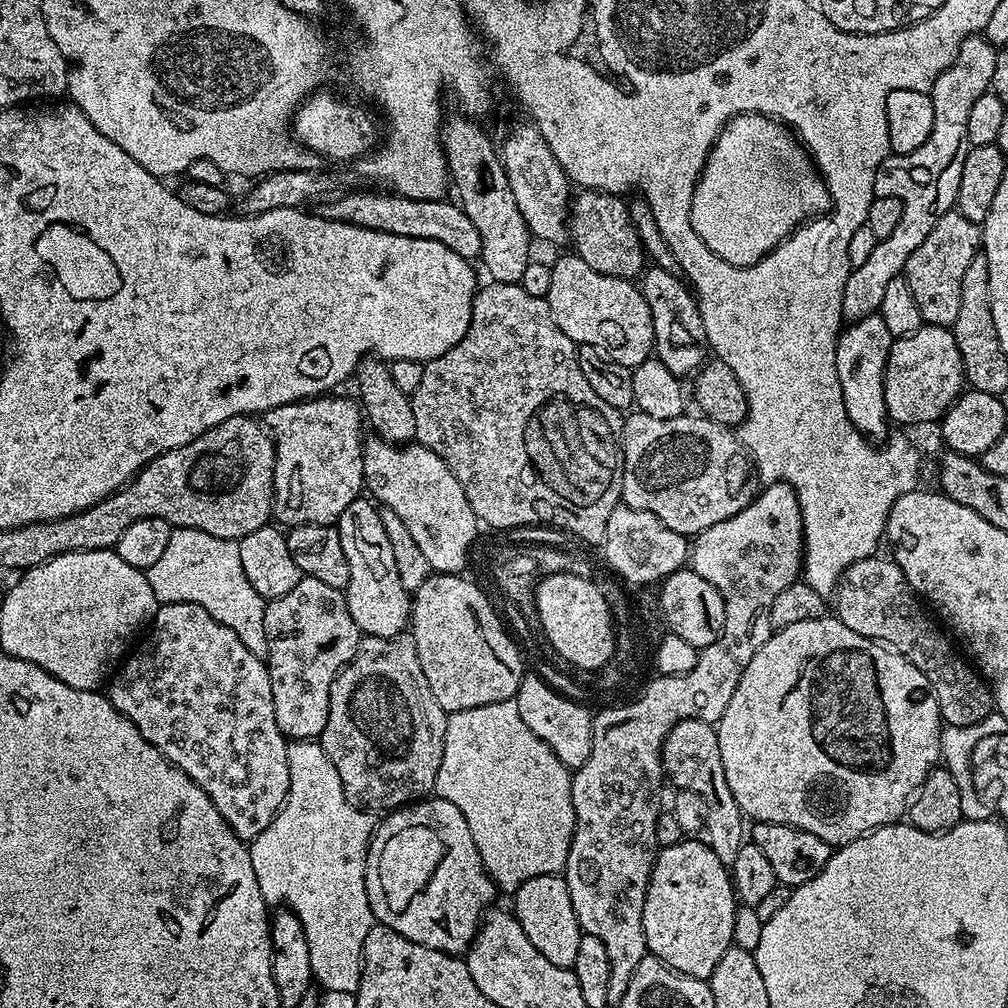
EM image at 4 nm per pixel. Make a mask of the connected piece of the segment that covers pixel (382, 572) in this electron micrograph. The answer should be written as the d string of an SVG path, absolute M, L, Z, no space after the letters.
M361 498L350 502L338 521L342 550L350 562L350 582L346 589L348 609L364 636L390 638L399 636L410 624L410 594L398 578L394 566L394 550L382 530L380 508L371 499Z

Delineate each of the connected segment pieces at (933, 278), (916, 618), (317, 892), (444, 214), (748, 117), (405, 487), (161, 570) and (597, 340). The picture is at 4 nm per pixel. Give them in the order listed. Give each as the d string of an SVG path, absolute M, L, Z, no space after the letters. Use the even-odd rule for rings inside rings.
M953 210L942 214L942 218L934 223L934 228L911 254L902 273L910 286L910 294L914 294L914 302L918 302L920 319L924 324L951 328L962 303L962 277L981 248L981 225L970 221L961 212Z
M877 554L855 560L840 575L834 593L836 619L850 626L854 634L862 634L875 640L891 648L893 652L899 652L911 664L918 666L918 670L926 674L938 698L940 718L945 725L965 728L993 715L991 687L963 655L960 657L956 653L957 645L951 639L948 641L936 629L937 621L930 615L921 597L917 596L915 590L906 582L906 574L902 574L895 560L891 558L883 560L882 556Z
M294 740L288 746L288 765L290 766L290 786L288 787L288 796L284 800L284 805L280 807L280 812L262 830L262 834L255 836L248 844L248 853L250 862L254 865L254 878L258 878L258 890L262 890L262 898L270 906L276 906L279 900L285 900L287 907L302 922L302 930L306 930L306 942L310 942L310 966L312 975L317 985L321 984L324 992L332 990L350 991L356 993L360 985L360 965L364 963L364 943L366 934L370 934L374 923L374 917L370 910L370 902L366 894L366 878L364 877L364 863L368 857L368 844L372 840L372 833L376 831L378 823L377 817L373 813L355 808L346 798L342 790L342 778L338 778L338 770L334 770L334 762L326 758L326 750L316 740Z
M345 190L335 198L328 198L319 205L318 215L324 220L337 220L338 222L346 222L347 224L353 224L354 226L362 226L363 228L369 228L370 230L378 230L382 234L398 234L399 236L405 236L406 238L426 238L427 240L433 240L434 242L442 242L442 246L446 246L446 250L454 250L454 254L458 254L463 260L469 262L476 262L480 260L480 251L482 250L482 234L478 234L478 229L474 226L474 222L470 222L470 218L465 214L463 208L460 207L459 203L450 202L451 199L445 198L443 200L419 200L418 198L410 198L409 196L398 196L395 194L387 194L385 191L376 190L380 192L351 192L351 190Z
M742 112L725 124L706 158L694 190L690 220L694 232L716 255L735 268L749 268L759 264L800 224L823 217L831 206L827 179L820 175L799 139L779 120L759 116L757 112Z
M379 438L372 439L365 439L362 458L367 495L377 505L394 510L394 514L402 518L433 573L463 573L468 551L476 540L478 521L474 510L470 510L470 502L466 502L458 478L454 478L438 454L423 448L419 442L401 446Z
M173 528L170 546L162 553L162 558L146 570L150 590L154 590L160 604L190 602L202 606L222 626L230 626L238 638L250 650L250 654L264 658L268 655L266 626L264 625L263 596L250 586L246 570L242 570L240 545L234 540L223 540L202 530L193 528Z
M571 259L558 261L550 274L546 299L558 330L578 346L598 346L598 350L606 350L614 362L622 362L622 366L630 369L637 368L654 352L654 322L643 291L637 285L635 288L632 280L599 275L588 268L586 262Z

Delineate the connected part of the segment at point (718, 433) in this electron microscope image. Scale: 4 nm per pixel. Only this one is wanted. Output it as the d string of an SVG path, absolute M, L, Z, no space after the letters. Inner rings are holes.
M632 410L624 416L624 477L622 478L622 490L620 491L623 503L630 505L634 510L646 510L650 514L654 514L670 530L674 530L679 536L687 536L689 538L699 536L701 532L706 531L707 528L714 526L718 522L726 522L726 518L738 514L747 504L752 503L758 495L752 458L748 454L748 449L741 444L739 435L727 424L714 422L703 414L695 415L685 414L678 418L667 420L666 418L650 418L650 414Z

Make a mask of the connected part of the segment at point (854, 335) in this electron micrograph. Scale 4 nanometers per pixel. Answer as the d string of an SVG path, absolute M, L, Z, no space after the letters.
M873 314L851 321L836 341L836 369L842 386L846 414L858 431L873 442L883 441L890 432L884 371L888 365L888 351L892 349L893 339L886 322L882 322L880 315Z

